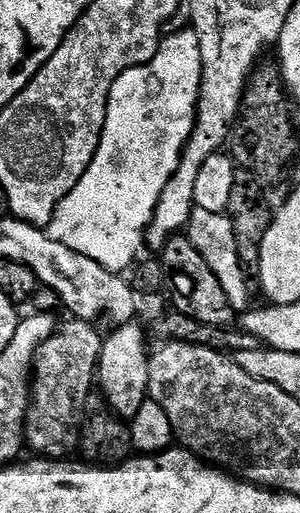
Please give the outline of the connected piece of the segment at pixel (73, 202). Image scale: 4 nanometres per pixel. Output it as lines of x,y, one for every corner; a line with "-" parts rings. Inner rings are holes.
192,30
174,31
169,35
162,39
151,62
135,66
115,78
95,158
83,178
79,178
75,190
59,202
47,229
49,237
63,242
67,250
75,250
75,254
83,254
83,258
91,258
91,262
99,262
99,266
118,274
128,273
142,255
141,248
146,247
145,234
153,222
163,190
167,182
171,182
193,127
197,125
197,103
203,78
199,38

